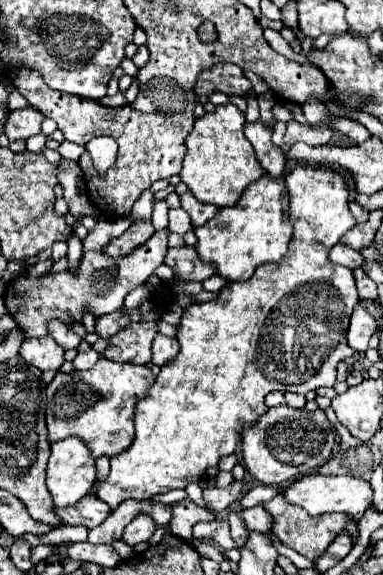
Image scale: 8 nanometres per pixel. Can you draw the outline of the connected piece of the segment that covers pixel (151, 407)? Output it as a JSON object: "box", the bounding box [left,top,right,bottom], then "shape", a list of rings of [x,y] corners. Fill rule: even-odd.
{"box":[94,165,360,509],"shape":[[[296,165],[292,169],[292,173],[286,175],[286,189],[288,189],[288,195],[290,195],[290,223],[294,225],[294,235],[292,235],[292,241],[290,241],[290,247],[288,247],[288,253],[278,261],[278,263],[272,263],[272,265],[260,265],[252,277],[252,281],[242,281],[242,283],[228,283],[222,287],[222,291],[218,293],[218,297],[214,301],[206,301],[206,303],[192,303],[184,309],[182,313],[182,319],[180,319],[180,325],[178,325],[178,343],[180,343],[180,353],[162,367],[162,371],[158,373],[156,377],[156,385],[148,391],[146,399],[142,399],[136,407],[136,437],[134,437],[134,443],[128,451],[116,455],[110,459],[110,475],[102,481],[102,483],[96,483],[94,485],[94,491],[96,491],[96,497],[106,501],[112,509],[116,509],[122,501],[126,499],[150,499],[152,495],[158,495],[158,493],[168,493],[172,489],[184,489],[190,481],[200,481],[204,477],[204,471],[208,467],[214,467],[218,465],[220,457],[224,455],[230,455],[236,451],[236,445],[240,443],[240,433],[244,427],[248,427],[250,423],[254,423],[256,419],[262,417],[264,413],[264,397],[270,393],[270,391],[292,391],[292,393],[298,393],[298,395],[306,395],[310,391],[316,391],[318,387],[332,387],[334,381],[336,381],[336,365],[340,361],[344,361],[346,357],[352,357],[354,351],[350,349],[350,345],[346,343],[346,333],[348,333],[348,321],[350,321],[350,315],[352,315],[352,309],[356,307],[356,303],[360,301],[358,299],[358,293],[356,293],[356,285],[354,285],[354,277],[352,277],[352,271],[348,267],[342,267],[342,265],[336,265],[328,259],[328,251],[340,241],[340,237],[350,231],[356,221],[354,217],[350,215],[348,211],[348,185],[346,185],[346,179],[340,175],[340,173],[334,173],[330,169],[324,169],[324,167],[312,167],[312,165]],[[318,289],[326,289],[326,299],[324,299],[324,305],[316,305],[316,295],[318,295]],[[296,303],[304,303],[304,345],[298,341],[298,331],[296,331],[296,325],[298,325],[298,319],[294,317],[296,313]]]}

